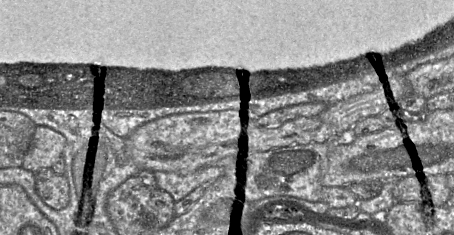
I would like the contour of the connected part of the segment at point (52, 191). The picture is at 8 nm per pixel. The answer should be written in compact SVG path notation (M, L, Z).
M51 168L35 173L36 192L52 209L61 210L69 203L69 184L64 175L55 174Z

